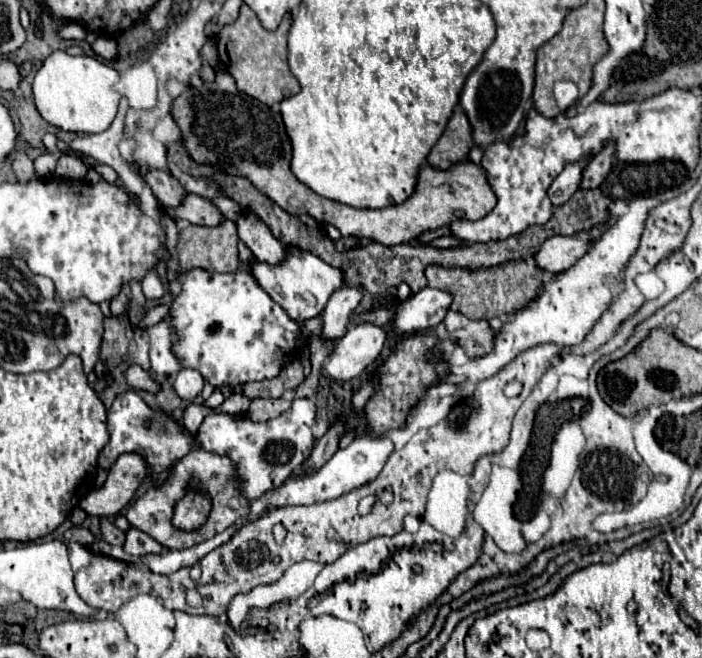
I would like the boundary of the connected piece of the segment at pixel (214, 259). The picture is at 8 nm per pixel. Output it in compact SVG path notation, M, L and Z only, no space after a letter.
M178 221L178 229L180 229L178 251L180 251L180 265L184 273L194 267L202 267L216 273L236 273L244 269L244 263L238 257L238 233L232 221L222 221L216 227L204 227L204 225L184 227L184 221Z

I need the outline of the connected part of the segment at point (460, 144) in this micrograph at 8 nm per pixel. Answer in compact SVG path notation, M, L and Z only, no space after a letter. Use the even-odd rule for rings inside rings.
M456 107L442 137L430 151L428 163L436 169L450 169L454 163L460 163L468 157L472 145L474 145L474 139L472 139L466 113L460 107Z

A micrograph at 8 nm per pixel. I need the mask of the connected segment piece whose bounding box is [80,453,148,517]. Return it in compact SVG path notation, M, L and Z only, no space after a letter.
M124 453L116 459L116 463L108 471L106 483L88 493L82 501L80 507L88 515L96 517L110 517L118 515L126 503L132 499L140 483L146 479L146 463L140 455L136 453Z

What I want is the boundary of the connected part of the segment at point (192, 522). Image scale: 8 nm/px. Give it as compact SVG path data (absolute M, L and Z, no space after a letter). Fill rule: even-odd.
M186 491L186 495L174 505L174 527L194 531L194 527L202 527L202 523L206 523L208 513L210 499L206 499L206 491Z

